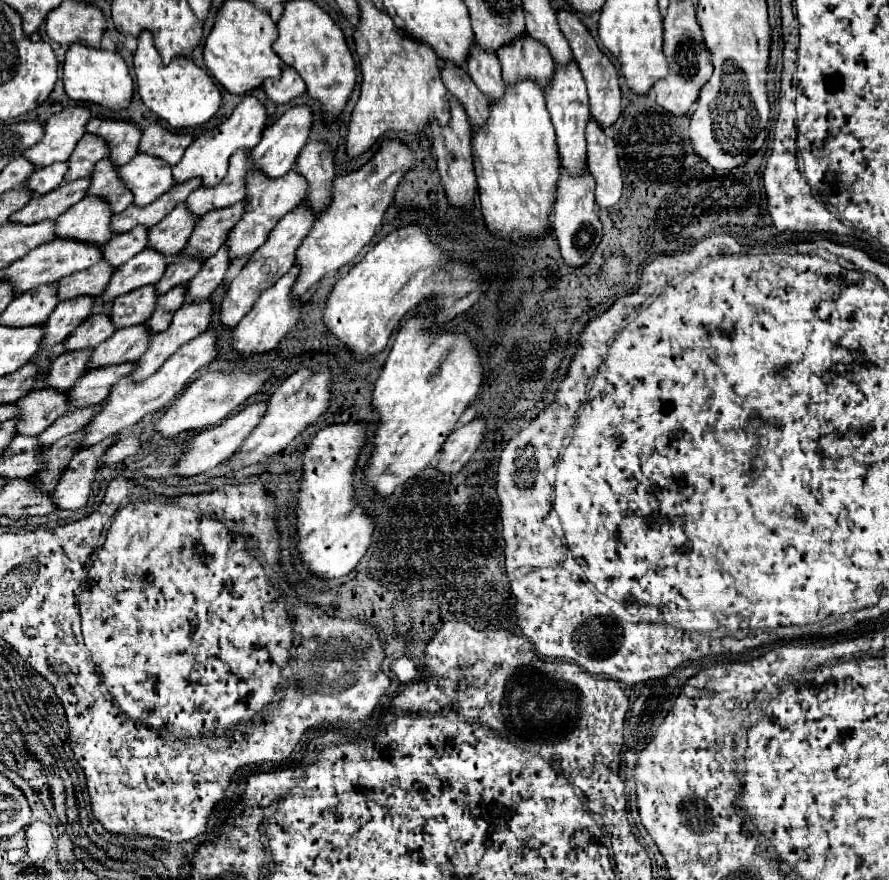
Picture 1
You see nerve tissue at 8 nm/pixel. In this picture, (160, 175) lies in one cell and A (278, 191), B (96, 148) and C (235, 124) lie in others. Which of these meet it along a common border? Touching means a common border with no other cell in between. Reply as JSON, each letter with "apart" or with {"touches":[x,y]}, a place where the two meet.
{"A":"apart","B":"apart","C":{"touches":[172,176]}}

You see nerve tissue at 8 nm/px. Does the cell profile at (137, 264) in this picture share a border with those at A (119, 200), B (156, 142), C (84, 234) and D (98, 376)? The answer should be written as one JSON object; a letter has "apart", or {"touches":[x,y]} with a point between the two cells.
{"A":"apart","B":"apart","C":"apart","D":"apart"}

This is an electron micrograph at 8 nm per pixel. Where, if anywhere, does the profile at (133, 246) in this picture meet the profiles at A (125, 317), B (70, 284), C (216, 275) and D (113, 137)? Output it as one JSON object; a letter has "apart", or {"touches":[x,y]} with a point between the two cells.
{"A":"apart","B":{"touches":[107,263]},"C":"apart","D":"apart"}

